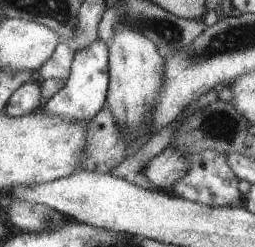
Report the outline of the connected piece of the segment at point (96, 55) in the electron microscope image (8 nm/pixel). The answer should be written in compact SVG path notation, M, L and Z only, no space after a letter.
M94 40L90 46L80 48L76 51L76 56L70 67L70 76L64 86L50 100L44 102L40 108L46 116L54 118L68 118L74 122L84 122L90 120L100 112L106 105L106 95L109 85L110 50L104 40Z

